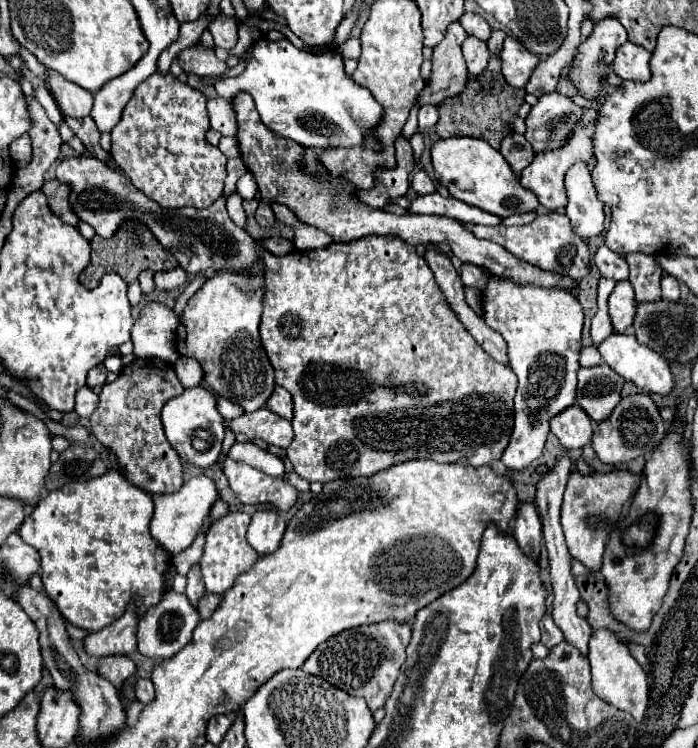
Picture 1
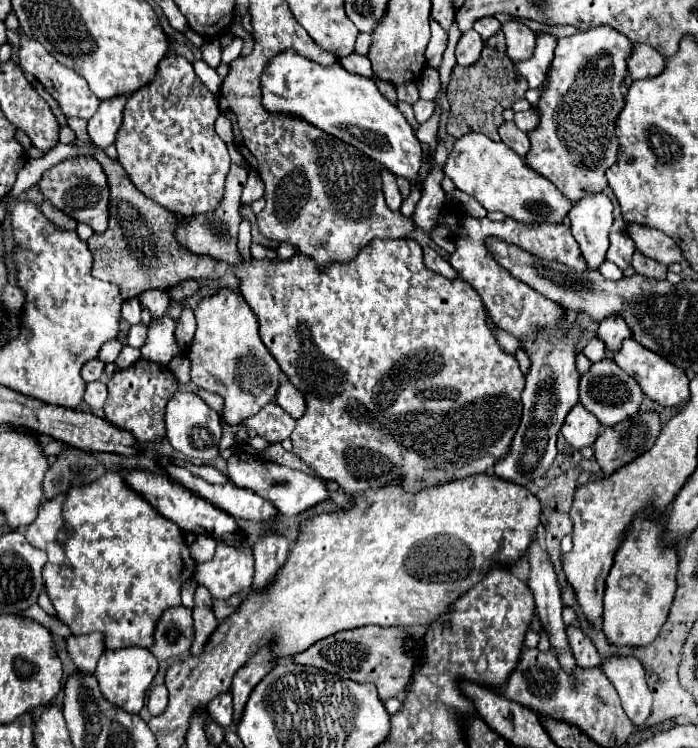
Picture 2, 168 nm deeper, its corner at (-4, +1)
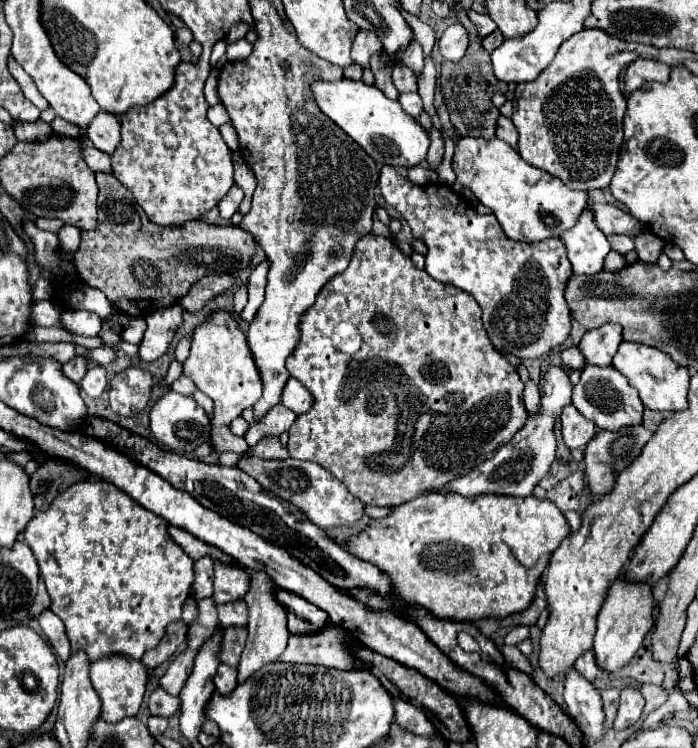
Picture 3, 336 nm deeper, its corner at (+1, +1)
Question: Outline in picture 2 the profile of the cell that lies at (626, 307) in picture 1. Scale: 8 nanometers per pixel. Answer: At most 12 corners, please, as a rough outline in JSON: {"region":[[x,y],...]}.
{"region":[[610,316],[600,322],[598,338],[608,356],[620,350],[632,332],[624,318]]}

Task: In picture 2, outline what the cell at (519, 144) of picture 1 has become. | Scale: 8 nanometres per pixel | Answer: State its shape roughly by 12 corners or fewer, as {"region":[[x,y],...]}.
{"region":[[512,122],[500,126],[500,138],[522,158],[530,150],[528,136]]}

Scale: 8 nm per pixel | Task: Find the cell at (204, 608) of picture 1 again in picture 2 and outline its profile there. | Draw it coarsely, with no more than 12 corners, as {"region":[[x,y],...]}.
{"region":[[242,596],[214,600],[214,614],[220,622],[230,618],[244,602]]}

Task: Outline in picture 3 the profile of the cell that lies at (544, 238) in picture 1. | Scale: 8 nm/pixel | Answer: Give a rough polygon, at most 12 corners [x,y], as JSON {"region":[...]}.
{"region":[[441,184],[379,188],[469,292],[493,346],[539,358],[571,330],[561,238],[515,242]]}

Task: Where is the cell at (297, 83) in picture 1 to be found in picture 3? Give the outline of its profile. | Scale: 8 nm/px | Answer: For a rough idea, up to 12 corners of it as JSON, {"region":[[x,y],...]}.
{"region":[[363,80],[313,82],[319,110],[379,164],[421,164],[429,134]]}

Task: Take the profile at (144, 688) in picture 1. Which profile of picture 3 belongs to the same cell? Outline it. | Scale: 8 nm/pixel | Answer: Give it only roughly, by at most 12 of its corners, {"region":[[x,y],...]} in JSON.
{"region":[[157,688],[149,696],[151,716],[173,716],[179,700]]}

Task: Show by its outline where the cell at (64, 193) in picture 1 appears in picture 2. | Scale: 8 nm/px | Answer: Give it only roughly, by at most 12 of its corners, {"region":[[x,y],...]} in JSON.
{"region":[[48,202],[42,214],[62,230],[76,230],[76,220]]}

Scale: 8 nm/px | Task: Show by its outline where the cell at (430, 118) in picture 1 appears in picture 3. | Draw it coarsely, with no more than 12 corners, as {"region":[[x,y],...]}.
{"region":[[417,92],[401,94],[403,110],[415,120],[423,112]]}

